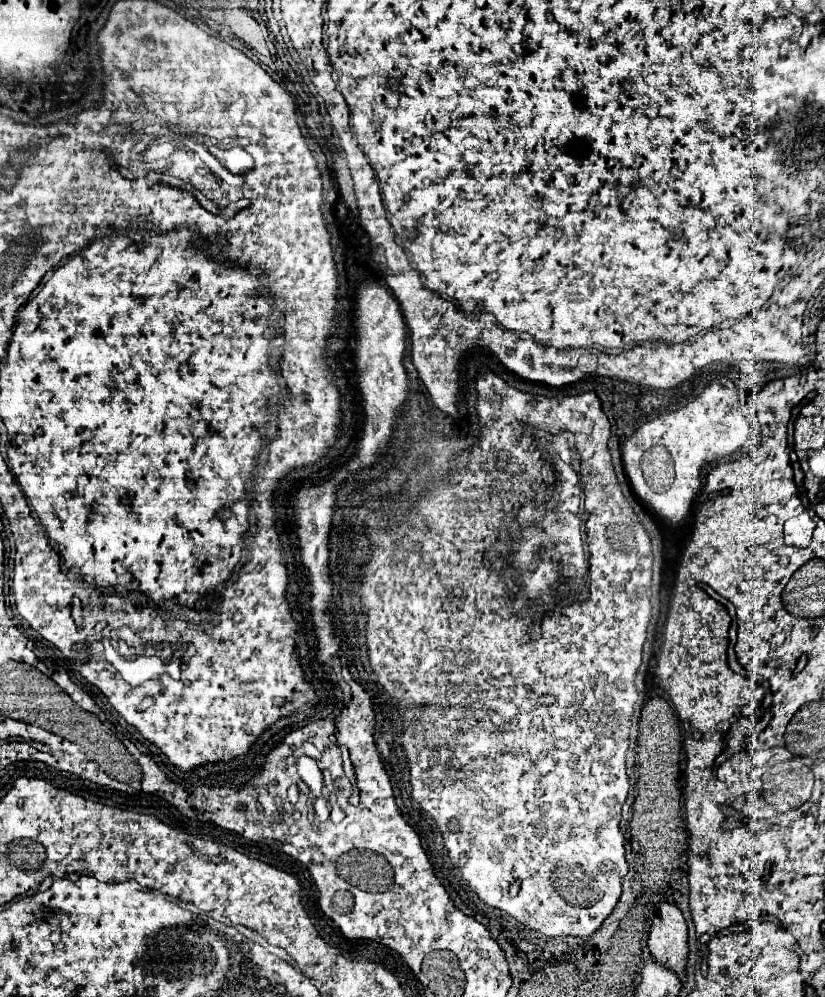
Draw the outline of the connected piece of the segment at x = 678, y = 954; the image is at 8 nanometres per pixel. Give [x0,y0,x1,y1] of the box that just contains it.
[648,900,688,980]

